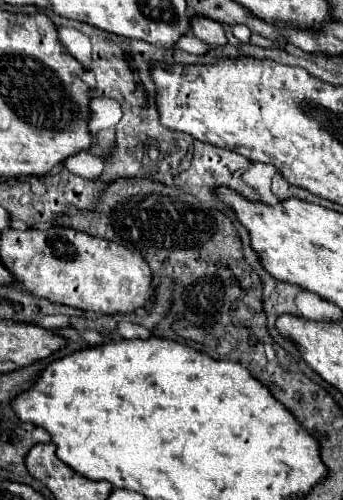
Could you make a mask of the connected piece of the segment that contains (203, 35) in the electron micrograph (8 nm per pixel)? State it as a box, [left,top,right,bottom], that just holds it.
[191,16,227,48]

